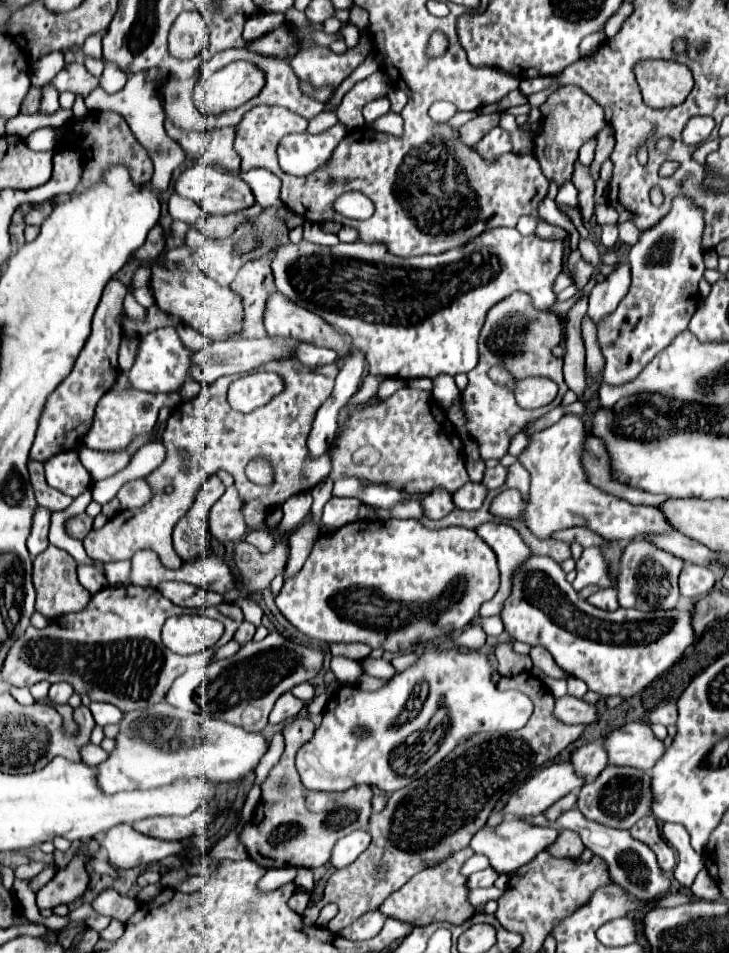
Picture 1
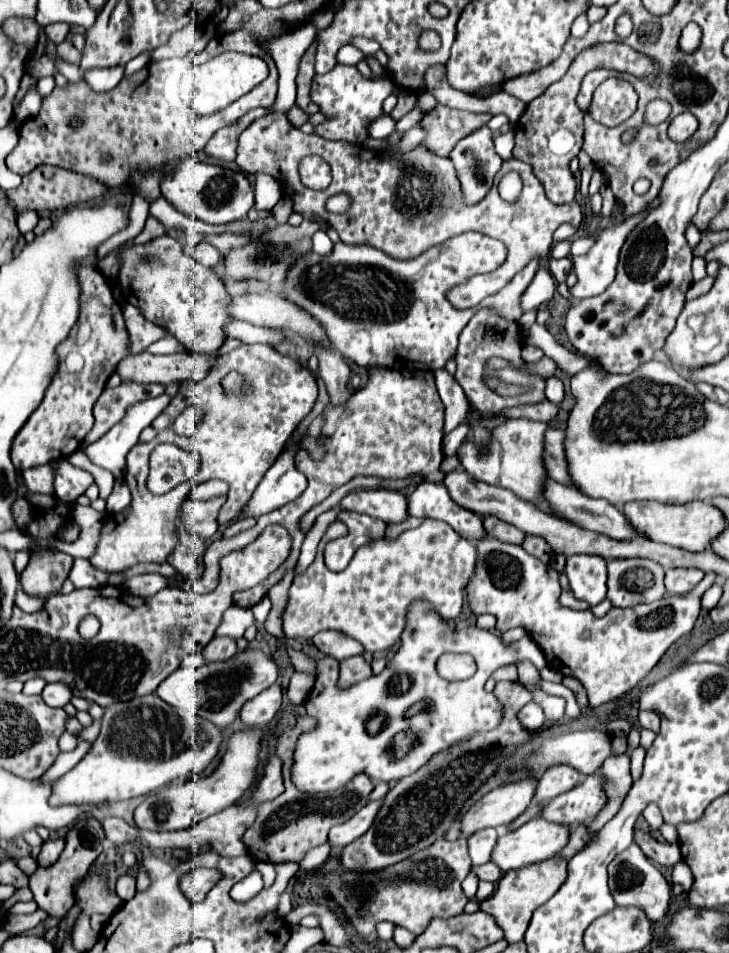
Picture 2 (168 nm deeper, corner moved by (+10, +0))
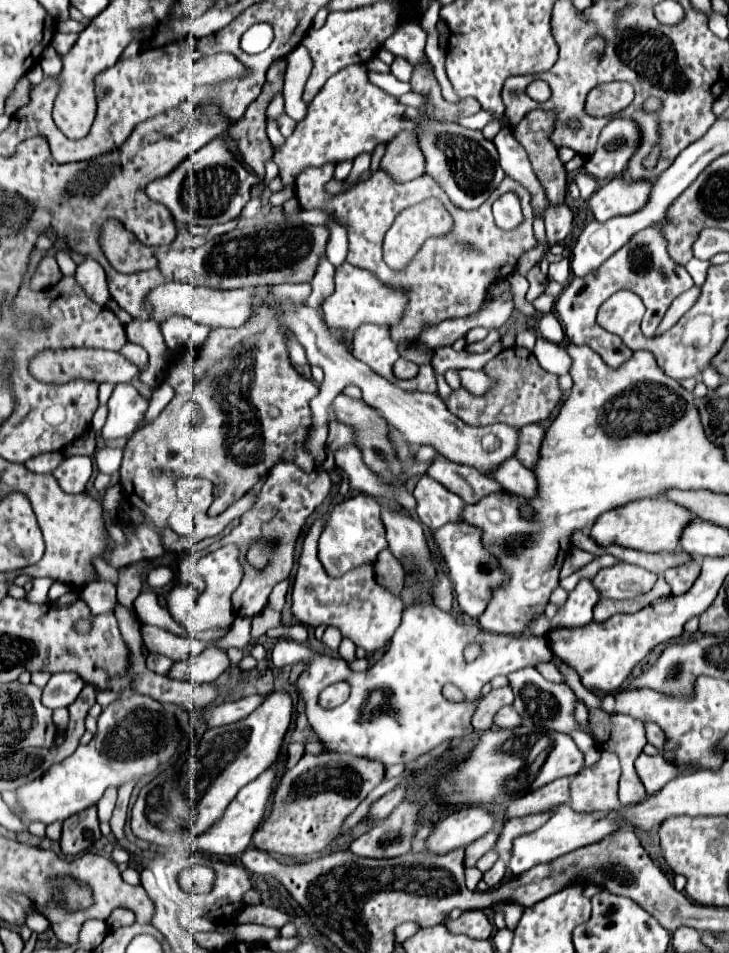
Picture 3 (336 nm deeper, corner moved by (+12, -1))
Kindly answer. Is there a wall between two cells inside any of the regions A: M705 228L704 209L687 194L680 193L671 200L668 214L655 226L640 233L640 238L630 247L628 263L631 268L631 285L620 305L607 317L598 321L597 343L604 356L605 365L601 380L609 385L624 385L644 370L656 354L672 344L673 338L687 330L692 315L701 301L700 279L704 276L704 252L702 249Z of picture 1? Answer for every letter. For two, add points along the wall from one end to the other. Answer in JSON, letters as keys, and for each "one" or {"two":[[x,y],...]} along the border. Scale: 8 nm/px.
{"A":"one"}

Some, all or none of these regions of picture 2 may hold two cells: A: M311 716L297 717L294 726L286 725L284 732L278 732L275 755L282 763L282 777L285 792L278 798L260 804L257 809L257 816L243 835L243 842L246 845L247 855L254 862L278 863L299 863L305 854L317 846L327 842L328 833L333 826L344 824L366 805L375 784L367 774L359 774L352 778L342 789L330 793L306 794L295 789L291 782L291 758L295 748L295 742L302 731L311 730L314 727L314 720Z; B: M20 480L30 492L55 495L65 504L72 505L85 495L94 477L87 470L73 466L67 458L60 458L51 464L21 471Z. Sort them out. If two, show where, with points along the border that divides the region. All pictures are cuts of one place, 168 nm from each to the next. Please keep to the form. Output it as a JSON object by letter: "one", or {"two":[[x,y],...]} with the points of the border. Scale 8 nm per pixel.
{"A":"one","B":{"two":[[55,462],[52,467],[52,486],[55,494]]}}

